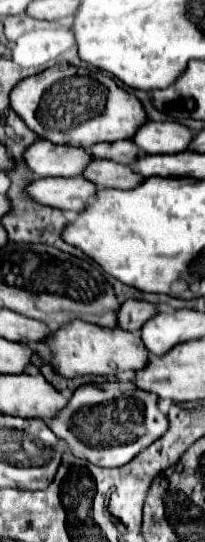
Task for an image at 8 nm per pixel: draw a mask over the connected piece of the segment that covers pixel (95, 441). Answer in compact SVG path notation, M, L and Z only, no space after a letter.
M105 382L77 388L71 400L53 418L45 418L45 424L59 440L65 440L73 456L81 456L95 466L117 468L125 466L141 450L151 446L165 432L167 418L157 410L155 394L137 390L127 382Z

